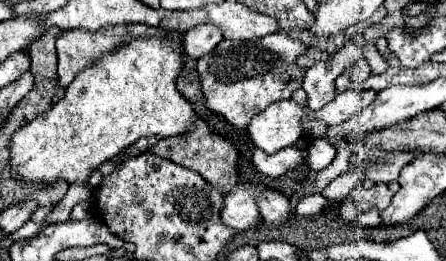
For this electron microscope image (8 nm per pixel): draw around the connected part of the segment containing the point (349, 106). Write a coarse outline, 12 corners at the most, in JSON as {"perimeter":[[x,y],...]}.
{"perimeter":[[346,90],[336,94],[312,118],[328,126],[342,124],[366,108],[374,90]]}

